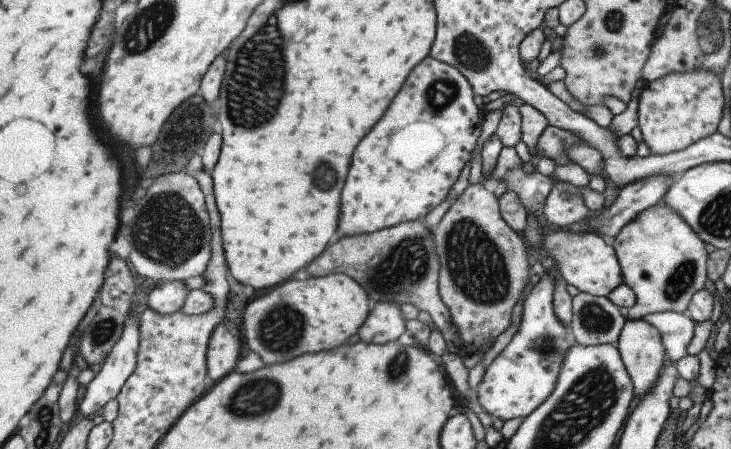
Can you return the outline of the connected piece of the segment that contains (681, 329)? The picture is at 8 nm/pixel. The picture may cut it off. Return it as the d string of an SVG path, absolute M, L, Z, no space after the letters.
M665 311L645 315L642 319L659 331L664 356L671 362L686 355L686 348L696 325L690 318L685 318L681 313Z

